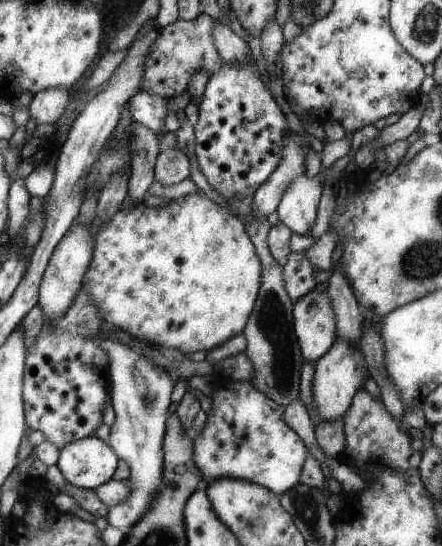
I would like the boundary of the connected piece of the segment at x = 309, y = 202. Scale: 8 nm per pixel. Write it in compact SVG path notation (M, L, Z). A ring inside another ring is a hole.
M298 175L282 193L275 213L291 233L304 237L310 235L310 227L316 218L316 206L323 186L323 181L319 179L319 175Z

